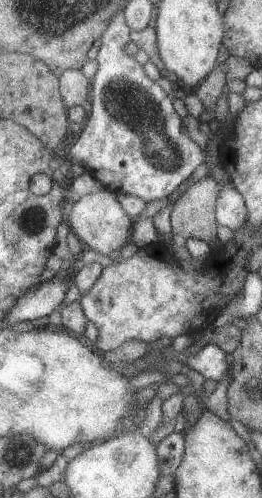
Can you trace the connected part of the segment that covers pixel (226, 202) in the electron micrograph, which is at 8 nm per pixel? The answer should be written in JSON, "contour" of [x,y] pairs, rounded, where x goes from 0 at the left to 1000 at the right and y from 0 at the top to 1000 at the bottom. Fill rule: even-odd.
{"contour":[[[882,365],[840,376],[824,402],[817,436],[832,452],[866,454],[874,462],[920,464],[939,454],[939,414],[916,386]]]}

